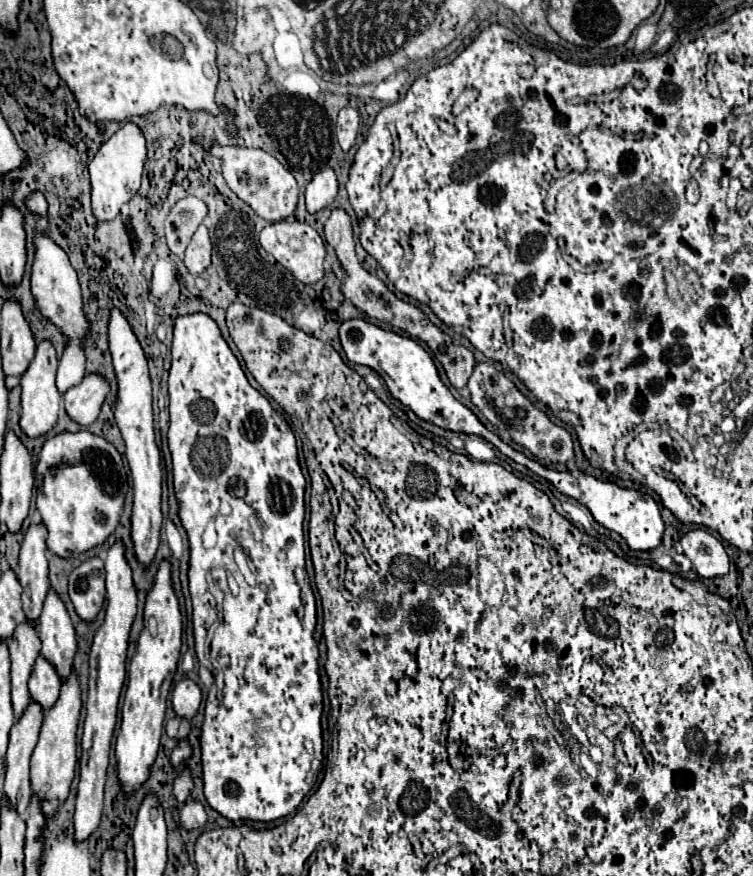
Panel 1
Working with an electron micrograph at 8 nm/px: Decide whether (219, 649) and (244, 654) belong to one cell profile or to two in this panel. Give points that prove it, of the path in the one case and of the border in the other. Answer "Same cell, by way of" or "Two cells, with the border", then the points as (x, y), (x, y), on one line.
Same cell, by way of (217, 644)

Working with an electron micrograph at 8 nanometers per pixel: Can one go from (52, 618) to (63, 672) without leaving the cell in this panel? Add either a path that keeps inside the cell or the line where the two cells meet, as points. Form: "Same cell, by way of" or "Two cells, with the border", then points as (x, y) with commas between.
Same cell, by way of (52, 649)

